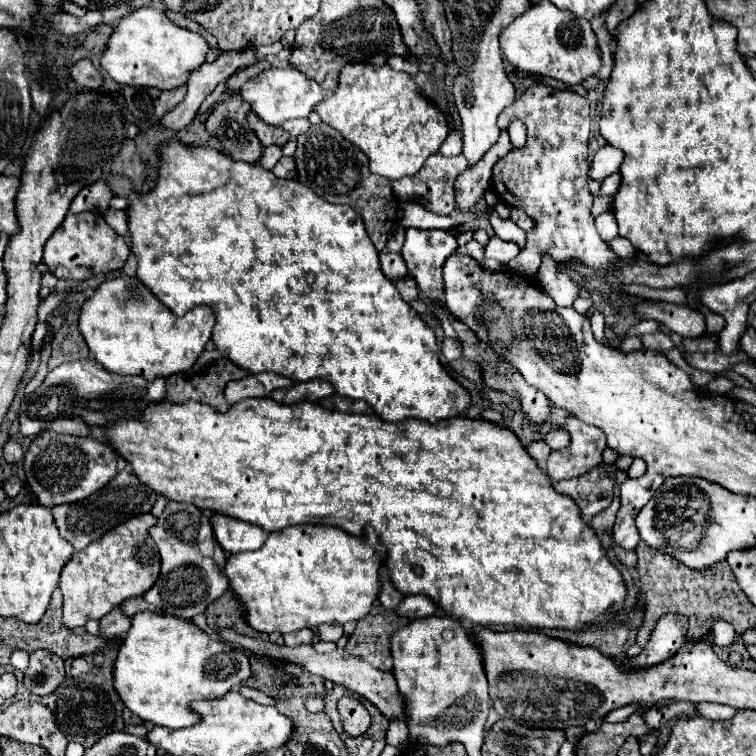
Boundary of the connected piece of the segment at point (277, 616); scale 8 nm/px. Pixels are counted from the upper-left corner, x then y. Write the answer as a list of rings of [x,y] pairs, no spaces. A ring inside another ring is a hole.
[[[301,524],[275,530],[267,536],[263,548],[247,554],[235,554],[227,558],[223,574],[229,580],[231,592],[239,596],[243,604],[245,622],[259,632],[297,632],[301,628],[317,628],[321,624],[345,624],[349,620],[361,620],[379,592],[379,568],[383,566],[385,548],[371,528],[367,528],[365,542],[341,528],[325,524]]]

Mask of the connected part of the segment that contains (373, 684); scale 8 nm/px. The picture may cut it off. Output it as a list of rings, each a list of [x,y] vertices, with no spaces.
[[[263,644],[265,648],[261,648],[261,656],[269,656],[269,658],[275,658],[275,660],[281,660],[281,662],[289,662],[289,664],[297,664],[301,668],[305,668],[307,672],[311,674],[317,674],[325,680],[331,680],[335,684],[341,684],[345,686],[347,690],[363,696],[365,700],[373,702],[387,718],[399,718],[399,720],[405,720],[403,716],[403,700],[399,696],[399,690],[397,690],[397,684],[395,684],[395,678],[391,672],[383,672],[383,670],[377,670],[373,668],[371,664],[367,664],[363,658],[357,658],[357,656],[347,656],[345,650],[333,650],[329,654],[319,654],[315,652],[313,644],[307,644],[307,646],[299,646],[299,648],[289,648],[289,646],[277,646],[277,644]]]

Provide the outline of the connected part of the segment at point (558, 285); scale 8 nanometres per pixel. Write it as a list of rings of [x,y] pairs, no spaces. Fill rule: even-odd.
[[[543,258],[543,264],[537,272],[537,278],[543,286],[543,290],[555,300],[557,306],[573,306],[575,298],[579,296],[579,284],[571,280],[571,276],[557,268],[559,264],[551,258]]]

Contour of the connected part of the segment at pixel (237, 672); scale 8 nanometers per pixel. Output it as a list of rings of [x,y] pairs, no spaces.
[[[139,612],[131,618],[131,628],[113,666],[113,684],[123,704],[143,722],[167,728],[195,724],[199,716],[189,710],[189,702],[219,698],[249,676],[251,666],[245,650],[233,650],[209,638],[193,622],[155,612]]]

